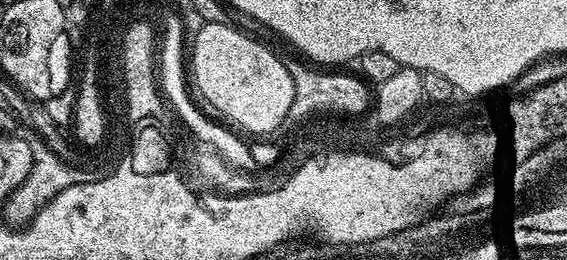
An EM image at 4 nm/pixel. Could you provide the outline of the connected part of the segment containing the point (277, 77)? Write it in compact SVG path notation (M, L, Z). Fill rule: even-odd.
M217 23L203 24L201 31L190 43L192 47L190 75L193 80L196 78L195 90L200 90L200 95L209 108L220 107L221 111L226 111L224 119L229 124L237 123L241 128L236 127L241 132L253 131L258 135L256 137L268 137L266 135L271 131L278 130L282 125L285 126L291 103L294 101L294 81L291 80L291 75L287 71L285 60L281 57L279 59L270 48L264 46L265 44L261 41L249 41L246 37L242 37L242 33Z

